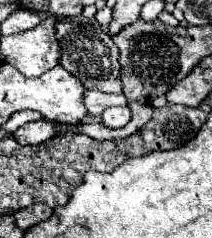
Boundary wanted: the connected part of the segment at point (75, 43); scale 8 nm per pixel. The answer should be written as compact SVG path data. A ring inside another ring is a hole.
M60 19L56 23L56 39L60 43L60 65L68 69L72 75L80 77L86 89L98 89L102 93L120 93L120 63L118 63L118 47L110 39L108 31L100 27L96 21L88 19Z

